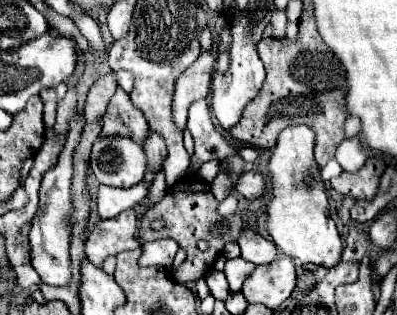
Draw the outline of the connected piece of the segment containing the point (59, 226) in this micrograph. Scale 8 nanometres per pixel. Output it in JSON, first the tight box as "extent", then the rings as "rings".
{"extent":[29,113,83,285],"rings":[[[77,113],[69,121],[69,133],[67,133],[67,143],[59,155],[57,165],[45,173],[41,181],[41,191],[39,191],[39,207],[43,209],[43,215],[33,217],[33,229],[29,233],[29,243],[31,243],[31,265],[43,279],[43,283],[49,285],[67,285],[71,279],[69,271],[69,241],[71,241],[71,153],[79,141],[79,133],[83,127],[83,113]]]}

